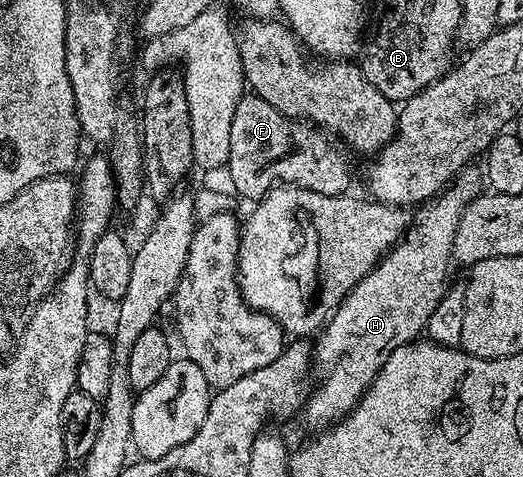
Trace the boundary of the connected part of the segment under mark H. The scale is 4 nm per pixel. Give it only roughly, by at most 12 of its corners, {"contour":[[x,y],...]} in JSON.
{"contour":[[466,166],[325,321],[303,417],[357,406],[451,285]]}

